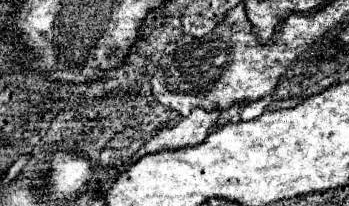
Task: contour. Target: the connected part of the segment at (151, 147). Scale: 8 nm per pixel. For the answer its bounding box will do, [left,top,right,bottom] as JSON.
[130,108,218,166]

